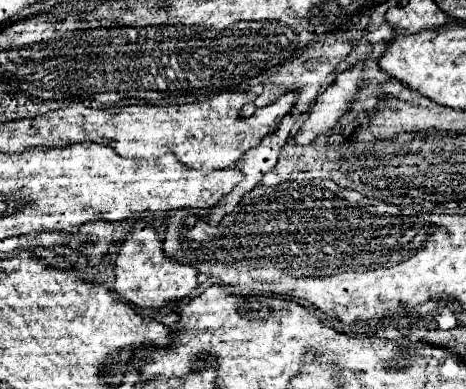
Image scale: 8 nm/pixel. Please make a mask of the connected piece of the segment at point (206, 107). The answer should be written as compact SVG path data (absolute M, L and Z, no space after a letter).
M220 91L216 97L182 105L114 105L108 109L74 107L74 143L94 141L112 147L120 157L158 159L174 153L194 169L212 171L232 167L248 149L256 147L264 135L272 133L280 119L290 113L296 93L282 95L276 103L256 109L248 119L242 119L240 105L246 104L246 92Z

